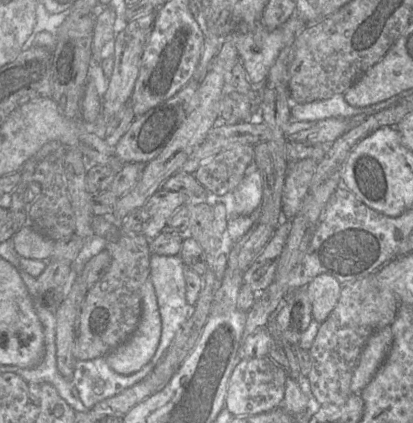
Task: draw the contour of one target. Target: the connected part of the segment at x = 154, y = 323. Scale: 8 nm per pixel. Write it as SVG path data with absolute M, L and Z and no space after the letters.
M148 277L148 280L142 287L141 298L142 313L136 331L125 343L105 356L110 368L121 375L133 374L144 367L153 358L160 342L162 321L155 288L150 277Z

